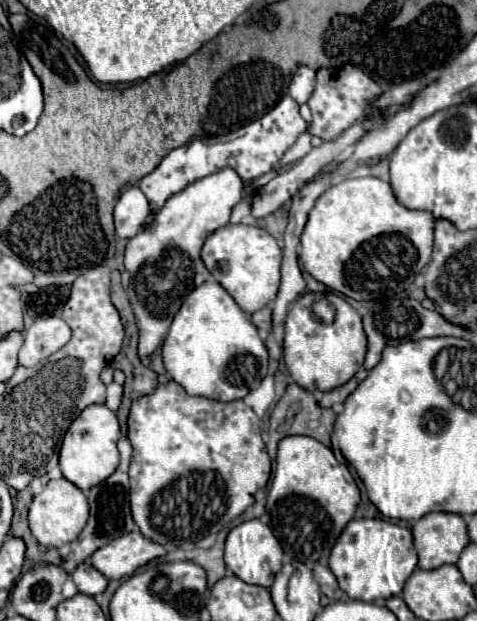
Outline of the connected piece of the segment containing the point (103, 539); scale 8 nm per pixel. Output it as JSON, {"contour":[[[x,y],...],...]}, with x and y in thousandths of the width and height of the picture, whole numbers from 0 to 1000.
{"contour":[[[254,700],[254,707],[249,707],[254,746],[249,746],[245,758],[241,758],[229,771],[220,771],[212,781],[203,781],[203,784],[195,784],[191,791],[182,791],[191,829],[187,829],[187,839],[182,839],[174,858],[149,874],[153,894],[149,894],[145,900],[136,900],[136,907],[132,907],[132,916],[136,916],[140,923],[149,923],[166,907],[182,903],[195,887],[203,887],[208,881],[216,881],[216,878],[229,874],[233,868],[254,865],[254,862],[279,855],[283,842],[279,842],[279,833],[275,833],[275,823],[270,823],[270,771],[266,771],[275,726],[279,726],[279,720],[275,720],[275,713],[270,713],[270,704],[266,704],[266,700]]]}

